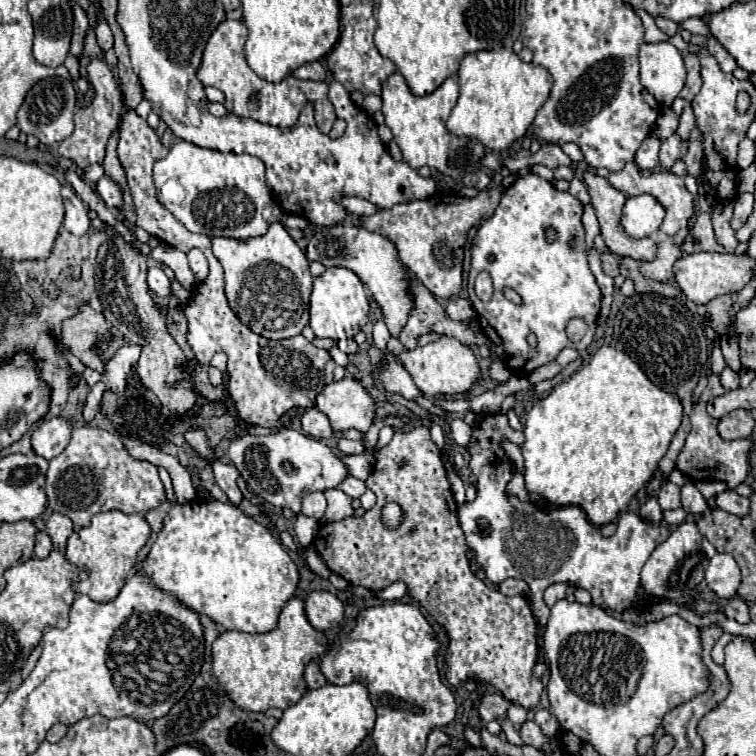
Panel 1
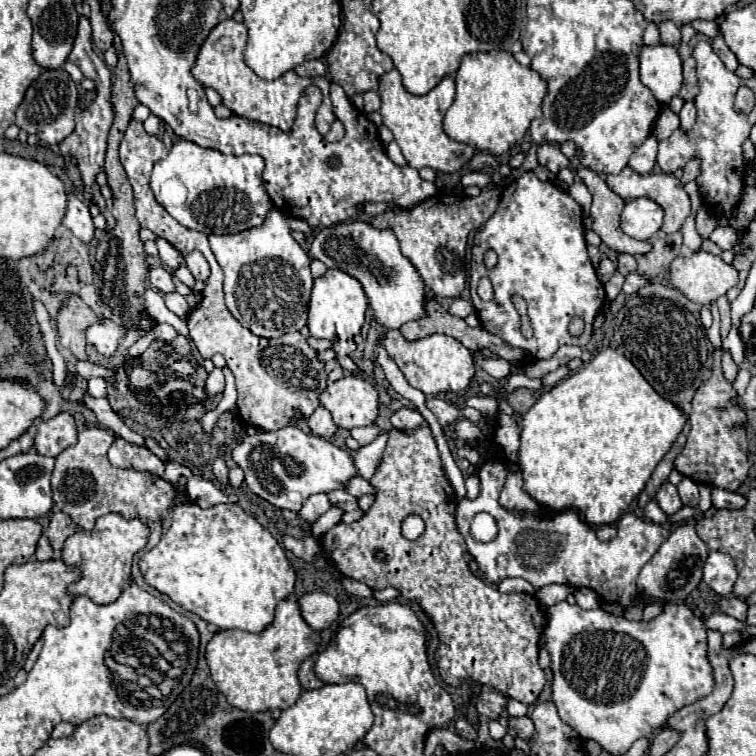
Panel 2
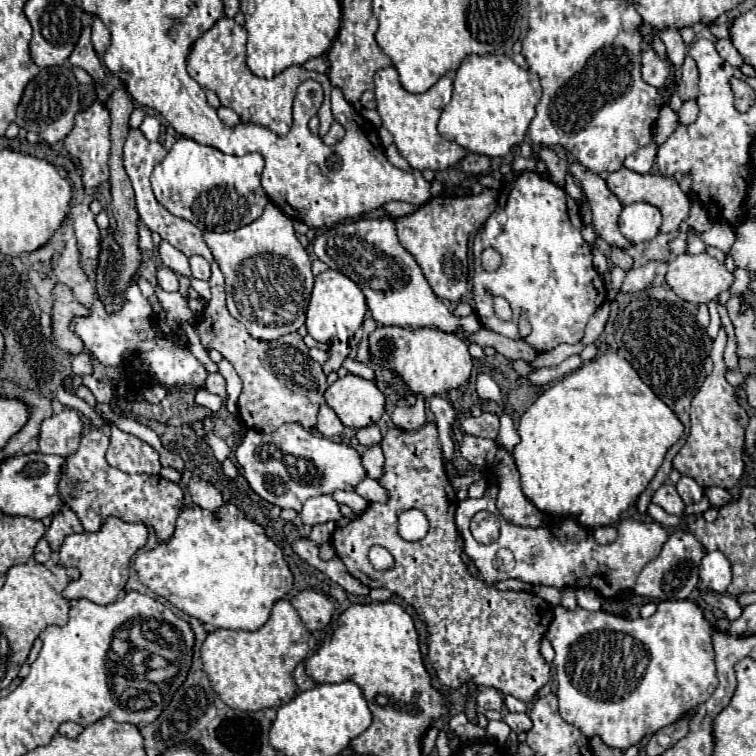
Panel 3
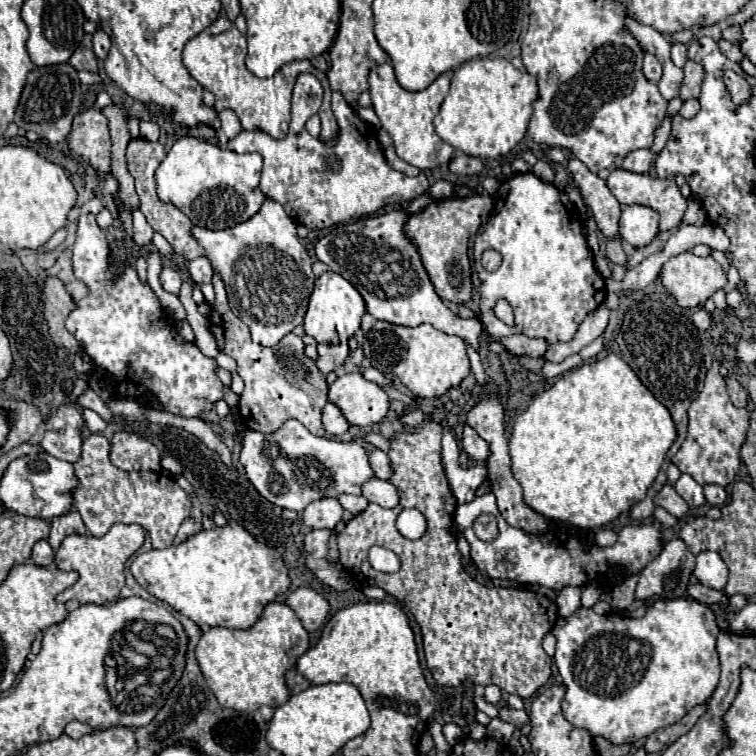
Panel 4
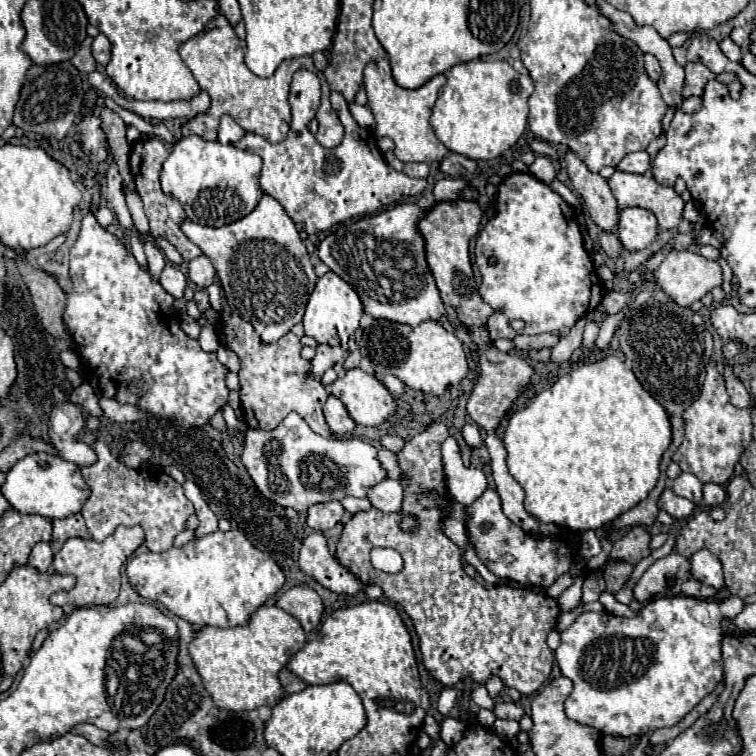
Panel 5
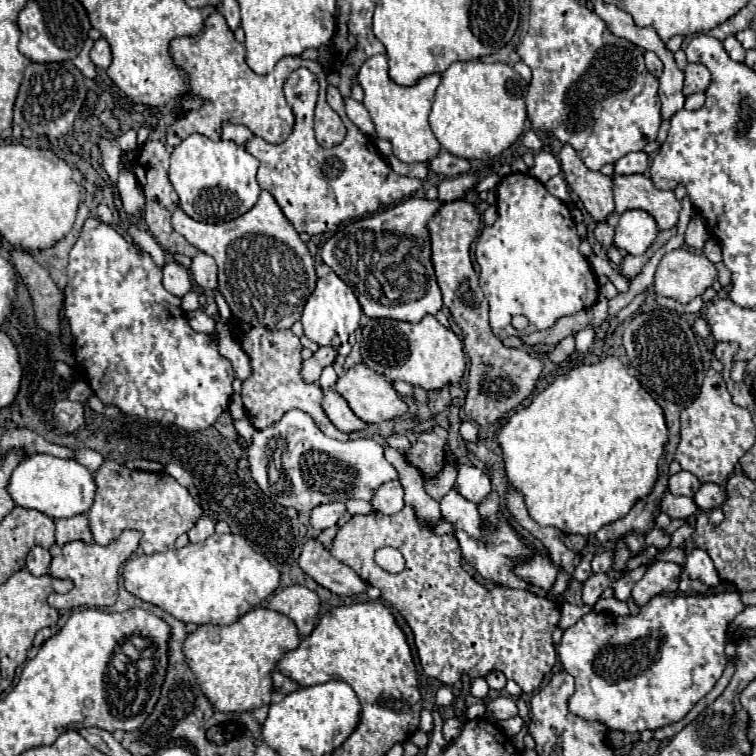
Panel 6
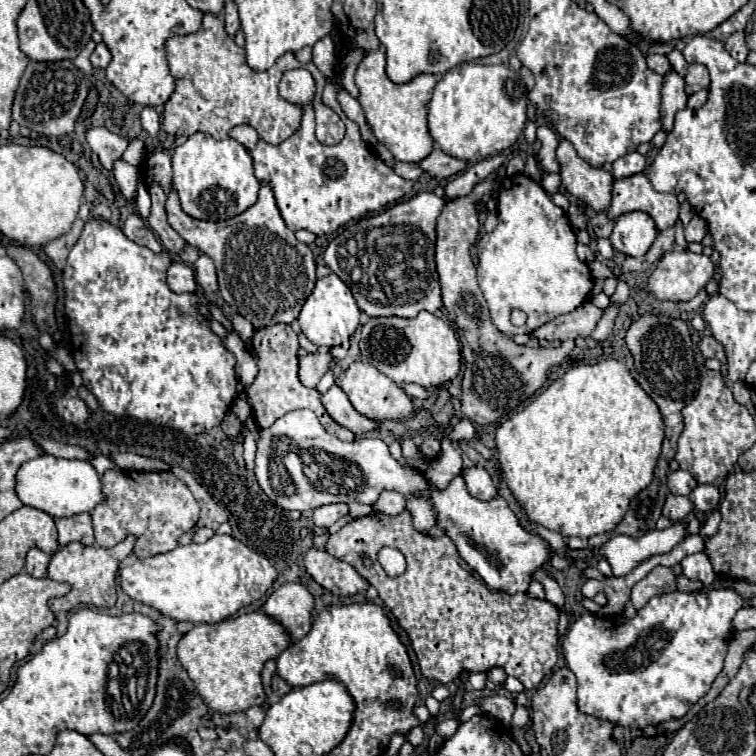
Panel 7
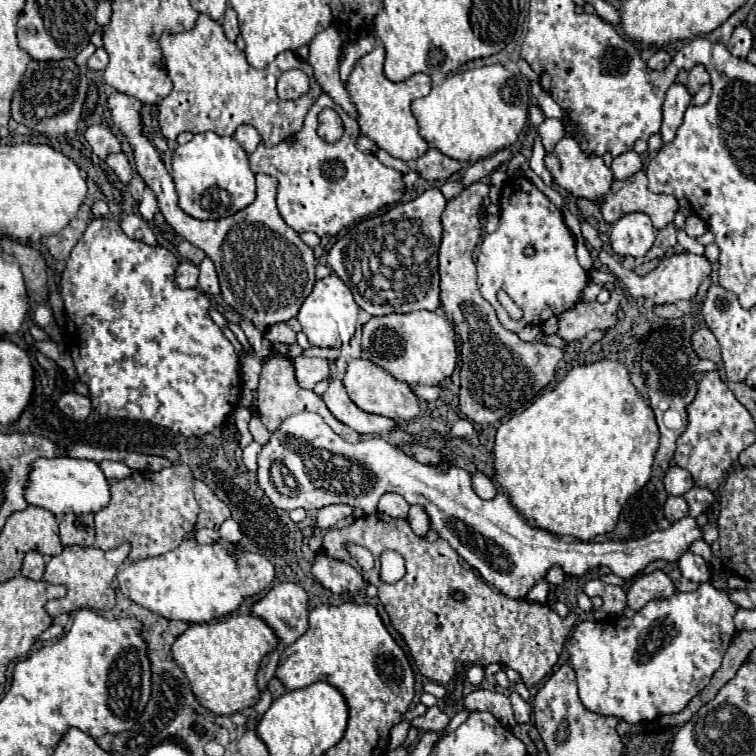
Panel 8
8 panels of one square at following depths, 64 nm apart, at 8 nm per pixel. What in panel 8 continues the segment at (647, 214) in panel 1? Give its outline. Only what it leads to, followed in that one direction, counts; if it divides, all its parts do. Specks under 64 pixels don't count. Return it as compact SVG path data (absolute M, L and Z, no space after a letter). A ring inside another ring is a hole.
M632 212L622 216L612 224L610 246L620 256L642 258L654 244L656 232L650 216L642 212Z

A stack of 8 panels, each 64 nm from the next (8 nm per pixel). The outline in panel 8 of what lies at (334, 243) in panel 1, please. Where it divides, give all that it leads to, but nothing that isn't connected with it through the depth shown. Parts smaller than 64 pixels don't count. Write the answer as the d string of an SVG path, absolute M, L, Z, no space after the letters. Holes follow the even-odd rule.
M428 188L424 194L410 202L396 204L382 216L374 216L358 222L346 232L328 252L328 266L340 276L340 280L354 294L356 304L370 316L406 314L416 310L436 310L440 306L440 280L438 280L438 246L442 238L440 214L446 208L446 198L438 188Z

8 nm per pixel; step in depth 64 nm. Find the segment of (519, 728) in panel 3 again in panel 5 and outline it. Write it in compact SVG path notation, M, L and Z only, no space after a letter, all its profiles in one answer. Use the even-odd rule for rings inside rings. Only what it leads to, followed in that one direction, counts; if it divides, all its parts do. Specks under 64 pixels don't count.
M498 702L494 706L494 714L496 714L496 718L502 718L502 720L520 722L520 718L524 716L524 710L522 710L522 706L516 706L512 702Z

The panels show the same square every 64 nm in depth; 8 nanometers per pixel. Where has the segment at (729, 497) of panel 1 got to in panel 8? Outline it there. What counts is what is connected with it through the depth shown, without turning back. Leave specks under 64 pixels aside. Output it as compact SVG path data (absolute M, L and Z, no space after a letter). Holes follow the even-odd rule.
M692 488L684 494L688 506L690 506L690 516L698 518L700 514L704 514L706 510L710 510L716 504L716 496L712 490L706 488Z

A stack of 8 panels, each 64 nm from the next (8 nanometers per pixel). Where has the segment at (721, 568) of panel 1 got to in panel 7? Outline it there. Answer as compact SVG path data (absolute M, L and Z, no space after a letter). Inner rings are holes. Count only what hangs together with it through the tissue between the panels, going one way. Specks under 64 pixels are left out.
M698 552L698 554L690 554L686 556L682 562L682 574L690 580L698 580L702 582L704 586L710 586L714 580L716 580L716 574L712 570L712 564L706 556L706 552Z

